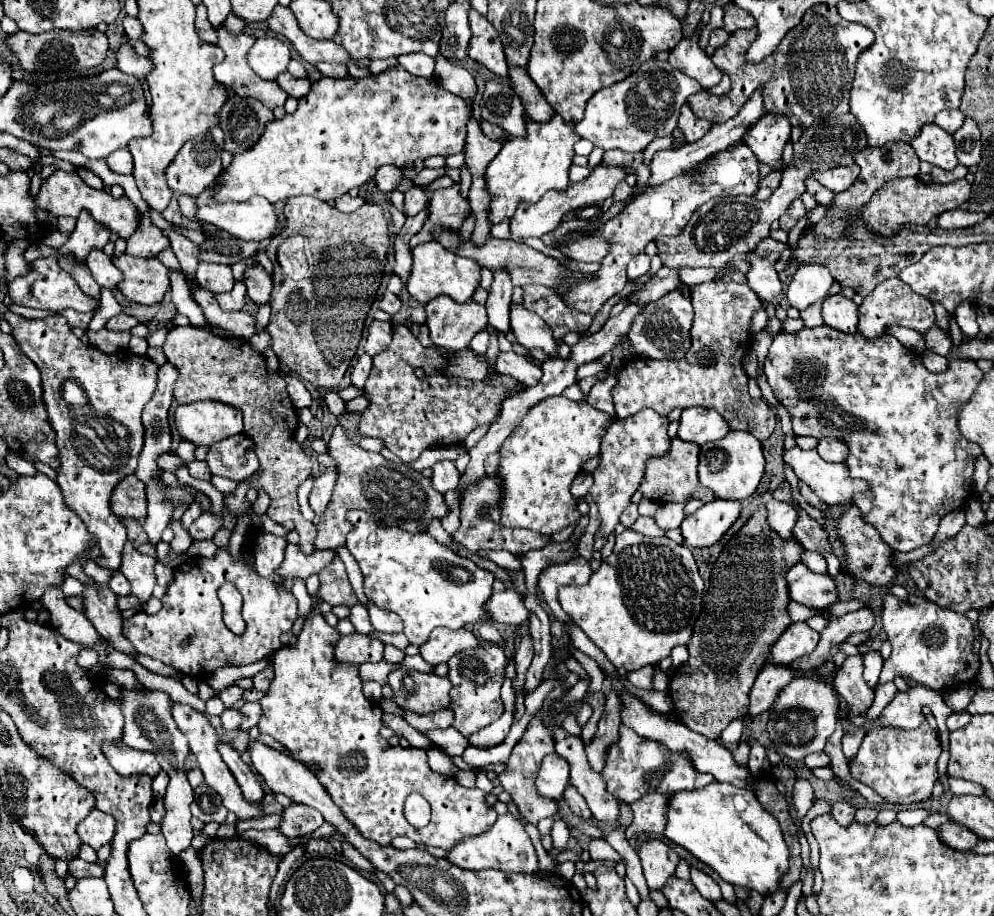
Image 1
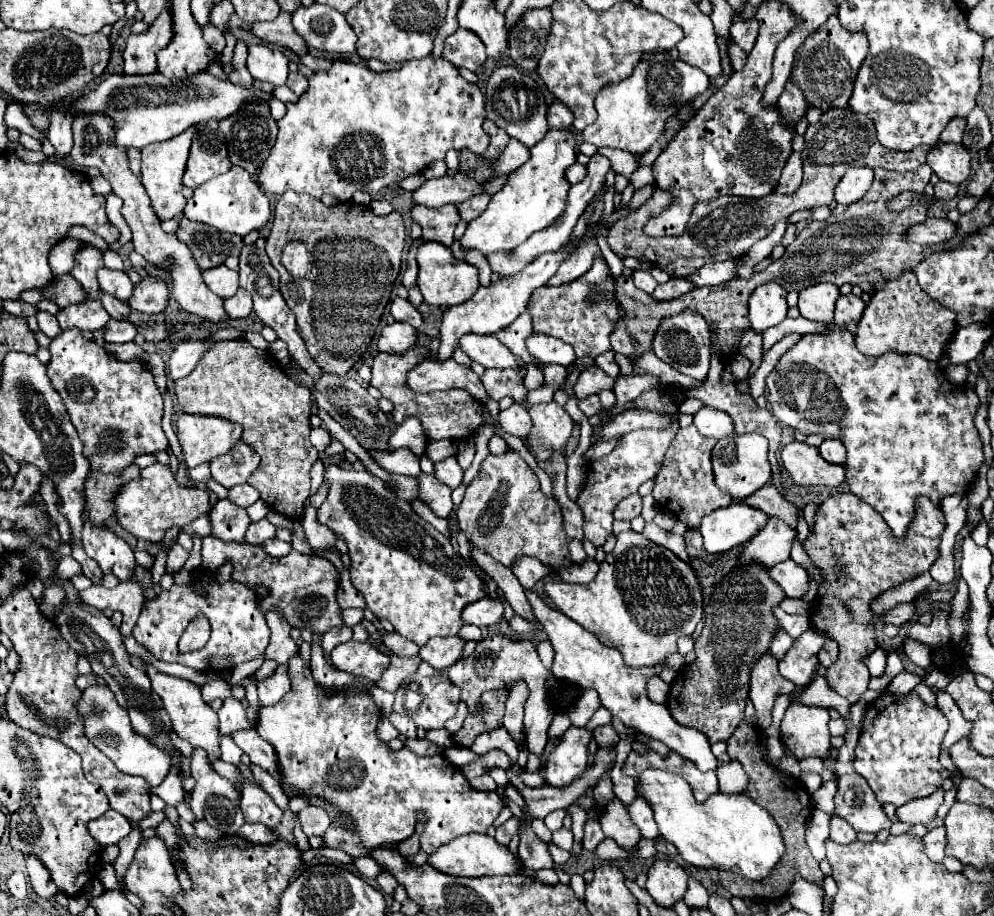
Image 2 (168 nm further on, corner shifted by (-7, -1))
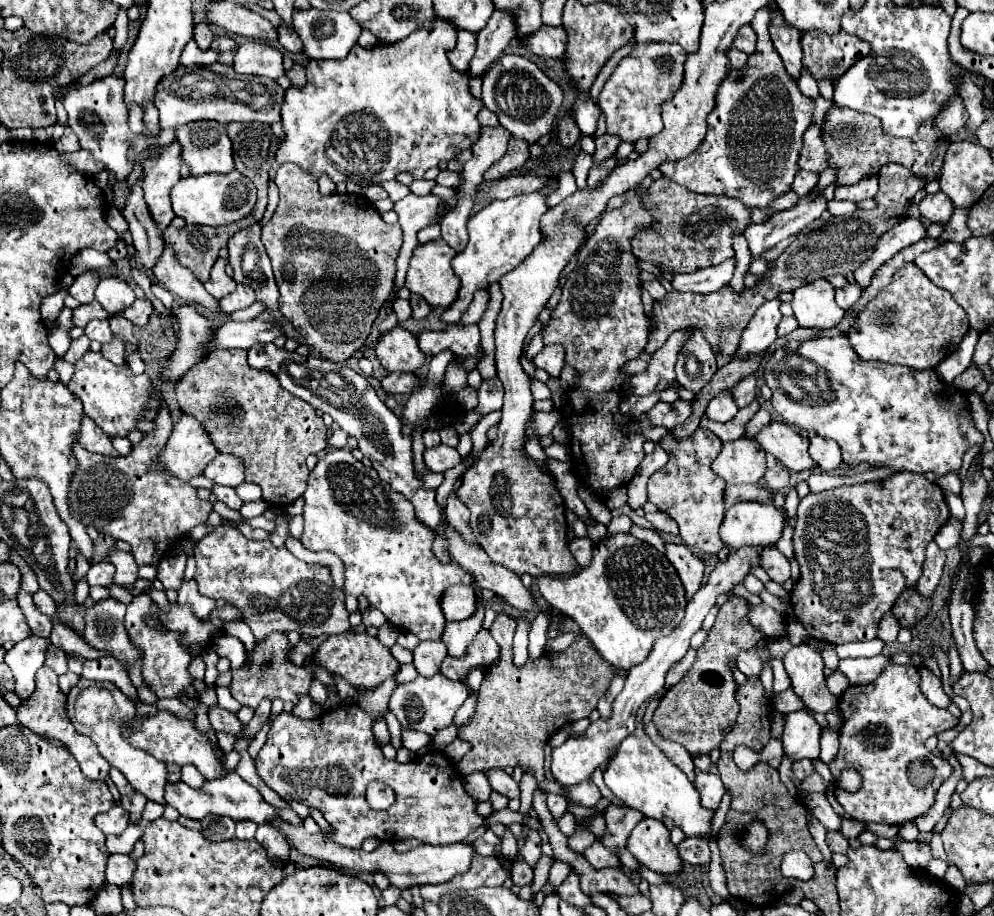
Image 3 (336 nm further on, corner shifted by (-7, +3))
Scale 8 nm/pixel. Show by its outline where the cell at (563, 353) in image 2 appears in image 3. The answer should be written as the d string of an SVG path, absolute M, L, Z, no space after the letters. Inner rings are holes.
M546 345L536 357L534 365L548 371L552 377L560 375L560 369L564 367L564 347L562 345Z

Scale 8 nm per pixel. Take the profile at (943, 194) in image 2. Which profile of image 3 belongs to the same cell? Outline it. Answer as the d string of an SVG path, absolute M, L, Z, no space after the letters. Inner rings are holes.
M942 191L934 193L934 195L926 195L922 201L920 201L920 213L922 217L926 217L928 221L934 221L934 223L946 223L952 215L952 199L948 195L944 195Z

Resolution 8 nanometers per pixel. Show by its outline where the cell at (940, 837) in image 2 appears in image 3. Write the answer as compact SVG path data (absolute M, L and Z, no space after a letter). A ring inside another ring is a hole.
M916 839L916 841L904 841L902 845L898 845L896 849L900 849L900 853L904 855L904 861L912 867L926 867L932 857L932 847L928 841L924 839Z

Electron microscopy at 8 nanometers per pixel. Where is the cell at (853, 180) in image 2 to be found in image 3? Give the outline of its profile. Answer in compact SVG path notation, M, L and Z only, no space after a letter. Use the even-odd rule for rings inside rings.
M868 175L864 179L860 179L856 185L850 187L836 187L834 197L840 201L862 201L862 199L870 199L874 197L878 191L878 177L876 175Z

